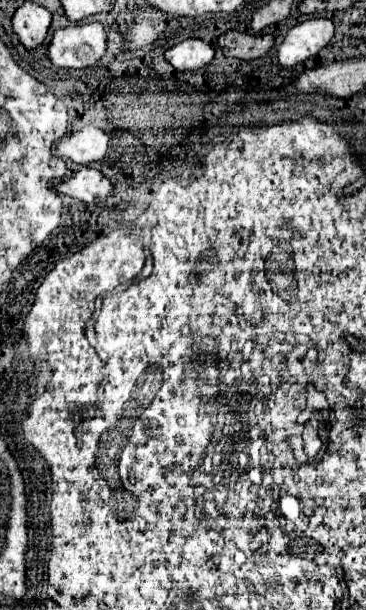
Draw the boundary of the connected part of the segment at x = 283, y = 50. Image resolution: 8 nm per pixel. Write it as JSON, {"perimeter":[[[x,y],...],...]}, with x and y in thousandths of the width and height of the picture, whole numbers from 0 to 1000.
{"perimeter":[[[852,30],[787,49],[760,75],[760,102],[781,111],[863,92],[907,62],[913,39],[896,30]]]}

